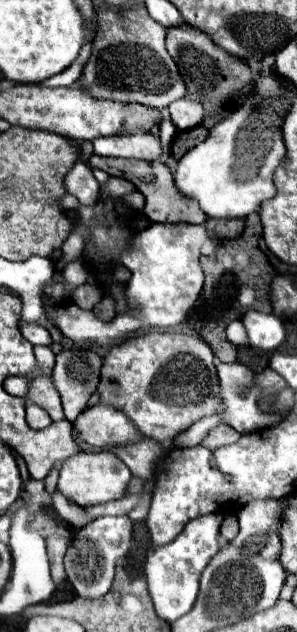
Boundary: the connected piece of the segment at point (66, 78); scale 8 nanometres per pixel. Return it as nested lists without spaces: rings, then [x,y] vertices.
[[[88,36],[88,42],[86,42],[84,48],[81,48],[80,56],[78,56],[76,64],[72,64],[72,68],[66,68],[64,72],[60,72],[60,76],[52,76],[52,80],[46,80],[40,86],[72,86],[72,84],[76,84],[82,76],[86,62],[88,62],[88,56],[91,54],[91,39]]]

